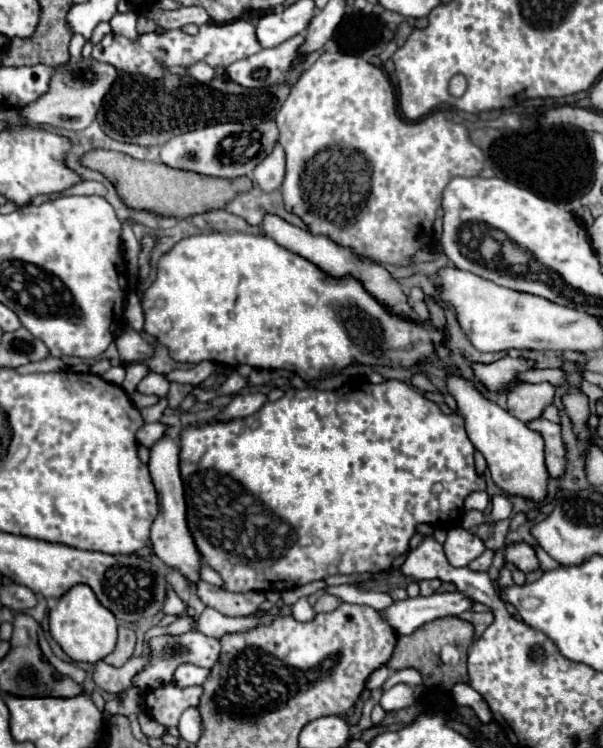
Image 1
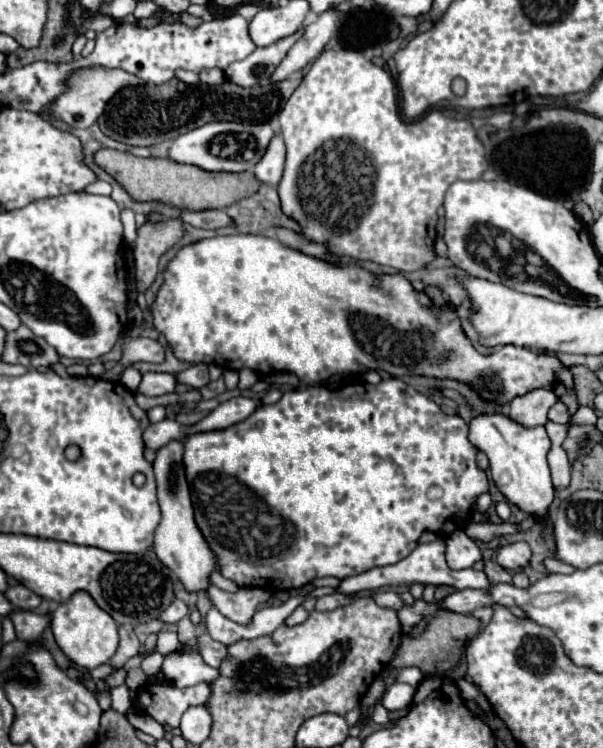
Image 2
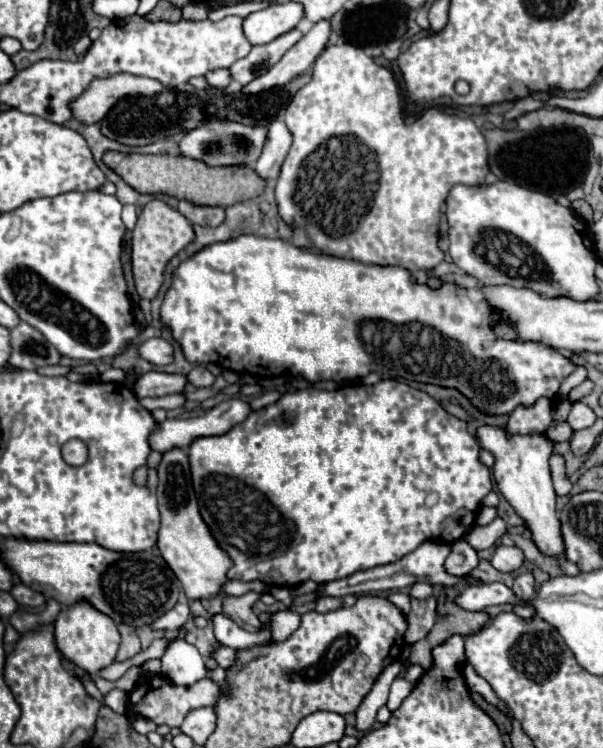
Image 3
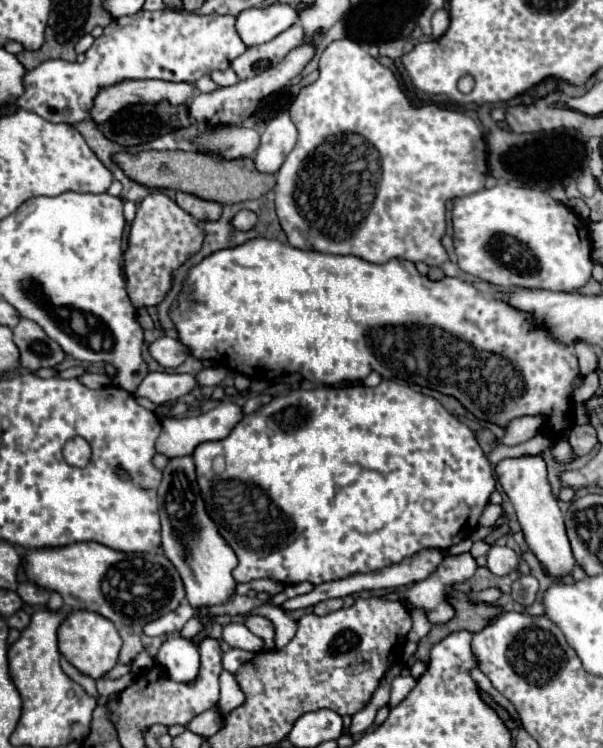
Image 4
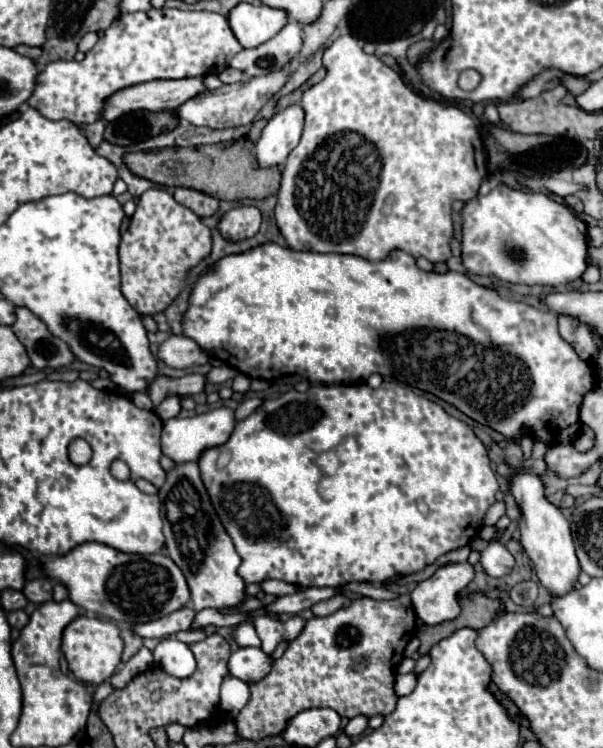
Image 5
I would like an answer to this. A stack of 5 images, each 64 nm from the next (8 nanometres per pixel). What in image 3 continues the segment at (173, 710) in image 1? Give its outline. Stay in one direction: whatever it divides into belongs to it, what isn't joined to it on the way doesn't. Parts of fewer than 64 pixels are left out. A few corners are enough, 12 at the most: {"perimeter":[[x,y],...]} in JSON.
{"perimeter":[[162,676],[142,680],[128,702],[136,718],[182,726],[190,710],[214,706],[210,678],[176,686]]}

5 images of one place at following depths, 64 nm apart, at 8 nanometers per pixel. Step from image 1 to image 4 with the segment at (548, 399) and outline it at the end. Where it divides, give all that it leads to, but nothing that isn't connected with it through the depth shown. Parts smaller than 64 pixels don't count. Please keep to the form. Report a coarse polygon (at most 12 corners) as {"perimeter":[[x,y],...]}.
{"perimeter":[[518,418],[502,444],[518,446],[540,432],[542,418]]}

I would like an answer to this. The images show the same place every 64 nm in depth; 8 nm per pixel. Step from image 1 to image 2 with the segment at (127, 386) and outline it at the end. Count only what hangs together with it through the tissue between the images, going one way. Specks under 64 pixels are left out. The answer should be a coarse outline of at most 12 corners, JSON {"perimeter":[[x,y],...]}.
{"perimeter":[[126,368],[122,380],[128,390],[140,384],[140,372]]}

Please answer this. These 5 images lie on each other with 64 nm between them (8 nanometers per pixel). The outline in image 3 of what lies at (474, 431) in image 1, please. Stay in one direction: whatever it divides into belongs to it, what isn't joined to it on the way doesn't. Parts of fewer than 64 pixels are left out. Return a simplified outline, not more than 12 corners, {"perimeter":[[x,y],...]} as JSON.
{"perimeter":[[544,434],[478,442],[496,456],[496,484],[536,548],[564,558]]}

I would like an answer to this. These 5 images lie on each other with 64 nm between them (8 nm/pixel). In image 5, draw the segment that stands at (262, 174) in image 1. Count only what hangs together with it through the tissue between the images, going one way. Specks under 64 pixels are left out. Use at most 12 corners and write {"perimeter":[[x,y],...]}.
{"perimeter":[[306,112],[270,118],[254,148],[260,166],[282,166],[298,144]]}

